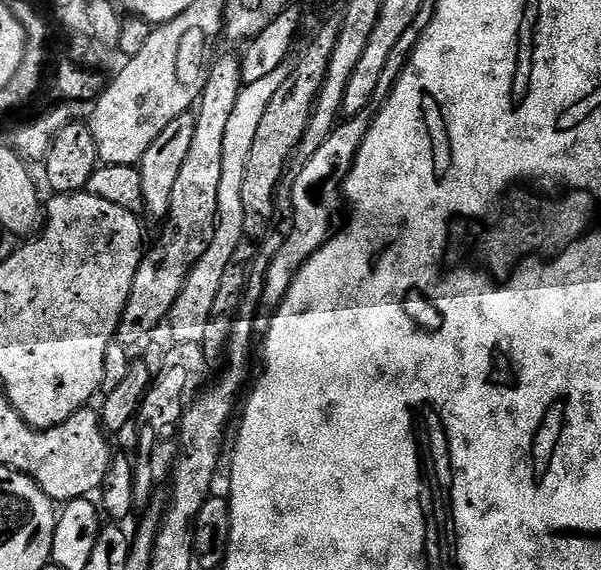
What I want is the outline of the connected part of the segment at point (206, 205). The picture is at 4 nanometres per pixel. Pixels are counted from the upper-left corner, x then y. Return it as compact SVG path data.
M235 53L233 54L225 54L221 59L218 60L217 63L210 65L208 67L207 73L205 75L205 85L201 88L201 96L199 101L195 106L195 134L191 136L191 148L187 152L187 160L183 160L183 168L179 168L179 176L175 176L175 188L171 188L171 204L169 205L169 212L165 215L163 219L163 225L165 227L161 230L161 235L157 238L157 243L150 245L148 249L142 253L141 263L139 264L139 268L135 272L135 280L131 280L131 296L127 296L127 304L123 308L123 316L121 317L121 322L117 326L116 337L120 339L122 343L125 344L126 347L133 348L133 345L136 342L141 342L145 337L148 336L149 333L152 332L153 329L156 328L157 325L164 323L166 319L168 319L169 311L173 309L173 302L177 299L178 294L181 293L182 288L185 287L185 282L189 279L189 275L193 273L194 270L198 269L199 263L197 262L200 259L204 259L206 257L207 248L210 244L212 244L213 237L216 234L217 228L217 205L219 204L219 180L222 175L222 163L223 160L223 136L227 132L227 120L231 116L231 112L235 108L235 100L239 96L239 92L242 88L242 80L241 80L241 60L240 57Z

